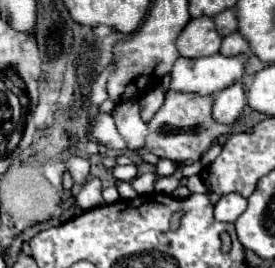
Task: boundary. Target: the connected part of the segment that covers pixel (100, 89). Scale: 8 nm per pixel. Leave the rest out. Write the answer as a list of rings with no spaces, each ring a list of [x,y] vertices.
[[[102,72],[102,74],[96,78],[96,82],[92,84],[92,94],[90,94],[92,104],[100,106],[100,104],[108,98],[108,94],[106,94],[106,82],[108,82],[108,72]]]

